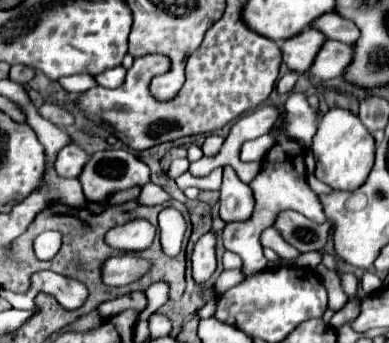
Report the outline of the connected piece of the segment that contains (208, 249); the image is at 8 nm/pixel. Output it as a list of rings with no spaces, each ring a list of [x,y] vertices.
[[[208,231],[202,235],[192,253],[192,277],[198,285],[206,285],[216,269],[216,235]]]

